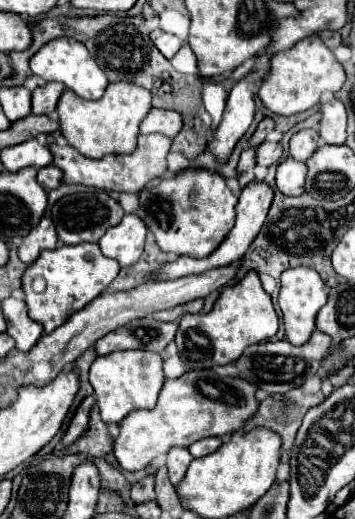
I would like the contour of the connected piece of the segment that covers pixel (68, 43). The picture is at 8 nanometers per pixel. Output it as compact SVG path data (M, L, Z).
M59 37L59 39L45 43L31 57L29 65L31 65L31 71L39 75L43 81L61 81L67 89L75 91L83 99L99 99L109 83L101 67L93 61L93 57L89 57L89 51L85 49L85 45L81 45L79 41L67 39L67 37Z

